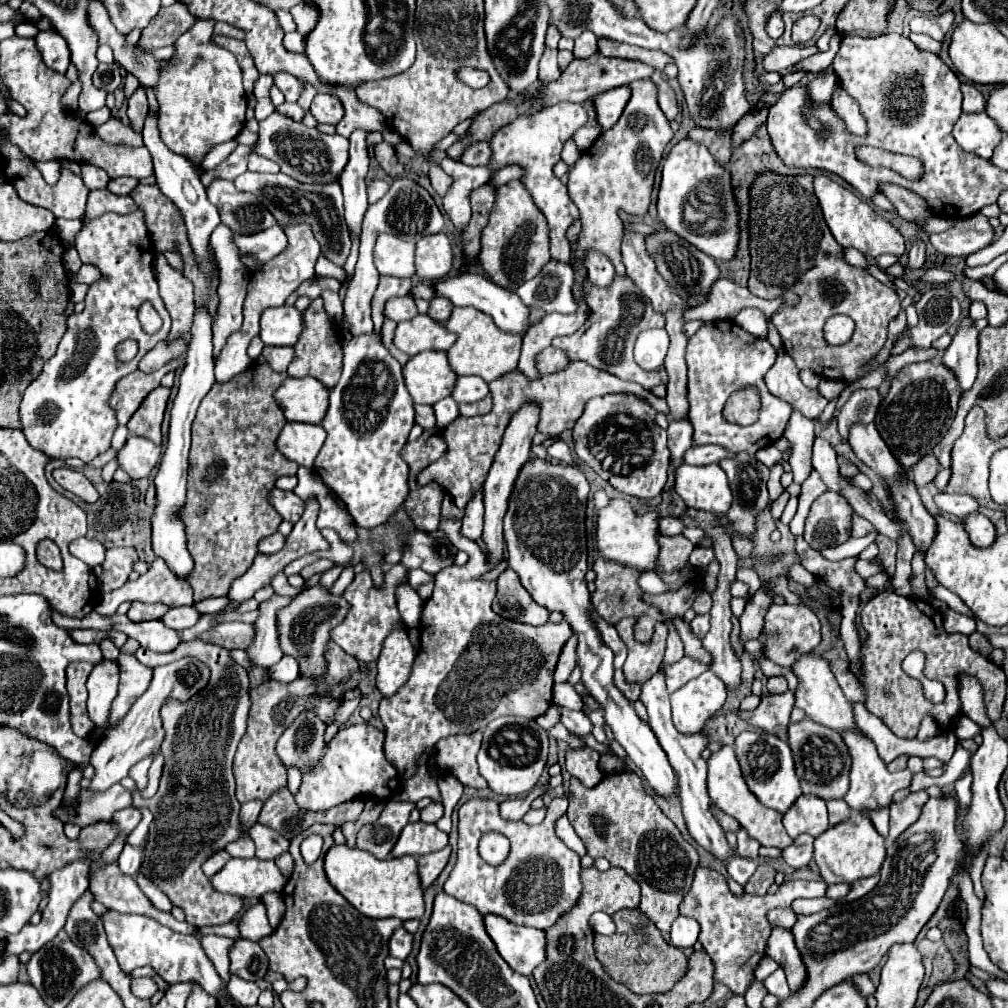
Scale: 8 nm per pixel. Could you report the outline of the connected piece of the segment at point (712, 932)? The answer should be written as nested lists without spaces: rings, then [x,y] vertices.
[[[698,868],[694,874],[692,888],[680,904],[680,914],[690,916],[700,924],[698,942],[704,946],[706,954],[714,962],[714,982],[724,984],[732,994],[744,996],[754,982],[754,970],[758,962],[766,956],[766,944],[770,938],[770,924],[766,912],[772,908],[790,908],[796,898],[820,898],[826,894],[828,884],[824,880],[790,880],[778,886],[774,894],[752,896],[752,894],[732,894],[726,878],[710,868]]]

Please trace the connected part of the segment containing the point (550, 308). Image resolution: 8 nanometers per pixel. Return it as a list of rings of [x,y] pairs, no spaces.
[[[550,260],[542,268],[542,272],[536,278],[524,282],[516,290],[516,294],[522,298],[526,306],[540,308],[546,314],[548,312],[574,314],[578,310],[578,304],[570,294],[572,282],[574,282],[572,266]]]

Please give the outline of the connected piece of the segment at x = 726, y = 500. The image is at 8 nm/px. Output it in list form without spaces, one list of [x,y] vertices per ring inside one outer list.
[[[682,464],[676,470],[674,490],[686,502],[686,506],[714,514],[726,514],[732,502],[732,492],[728,488],[726,474],[718,464]]]

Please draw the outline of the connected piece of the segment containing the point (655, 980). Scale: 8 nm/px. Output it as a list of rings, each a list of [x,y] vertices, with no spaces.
[[[618,910],[616,914],[612,914],[612,920],[616,924],[616,932],[612,936],[594,936],[596,958],[600,960],[608,976],[634,990],[634,994],[654,994],[670,990],[686,970],[686,956],[682,954],[682,950],[670,946],[662,938],[660,930],[638,910]]]

